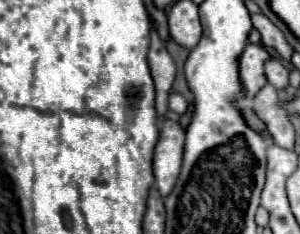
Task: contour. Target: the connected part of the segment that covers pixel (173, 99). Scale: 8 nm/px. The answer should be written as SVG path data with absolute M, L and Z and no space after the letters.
M170 93L170 99L168 99L168 107L170 107L174 113L182 115L182 113L186 111L188 103L186 103L186 99L184 99L180 93Z

